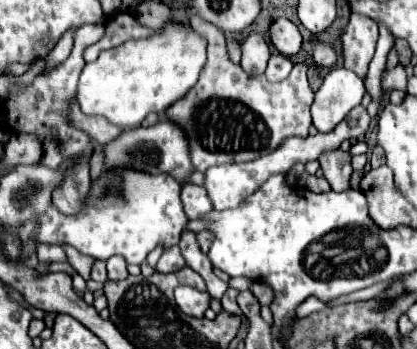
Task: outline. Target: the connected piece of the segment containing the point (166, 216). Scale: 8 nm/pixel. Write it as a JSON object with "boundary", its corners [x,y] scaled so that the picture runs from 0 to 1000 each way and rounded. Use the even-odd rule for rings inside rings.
{"boundary":[[[276,484],[218,524],[204,599],[189,616],[156,622],[137,593],[122,593],[94,639],[60,639],[46,656],[46,679],[65,685],[79,656],[94,656],[94,696],[161,696],[199,731],[242,748],[257,748],[271,731],[295,731],[305,754],[338,759],[376,702],[405,713],[429,696],[434,662],[453,633],[434,593],[429,553],[434,524],[396,496],[348,501],[319,484]]]}

